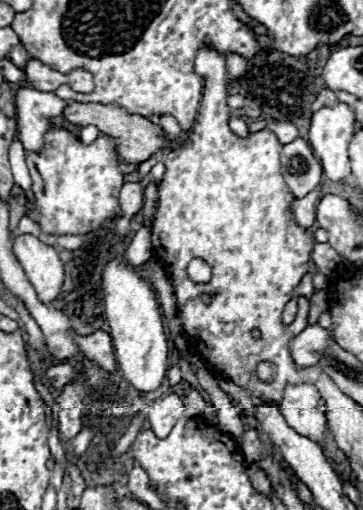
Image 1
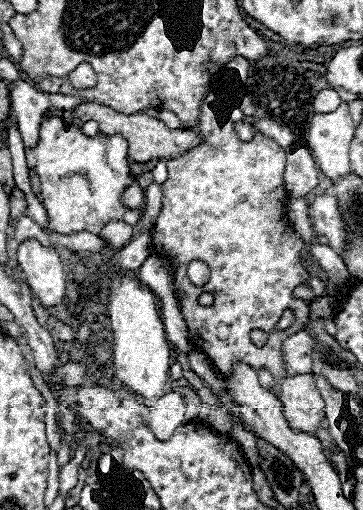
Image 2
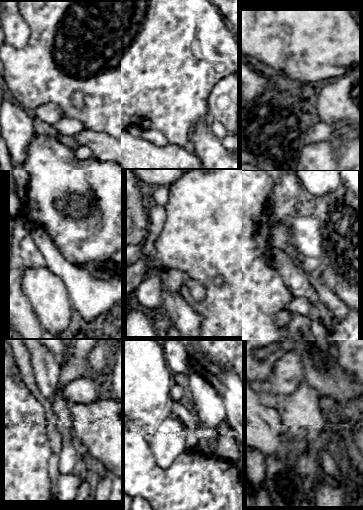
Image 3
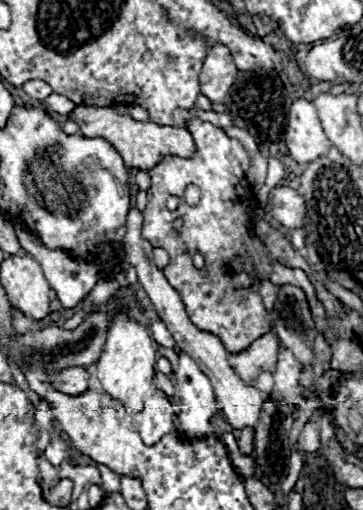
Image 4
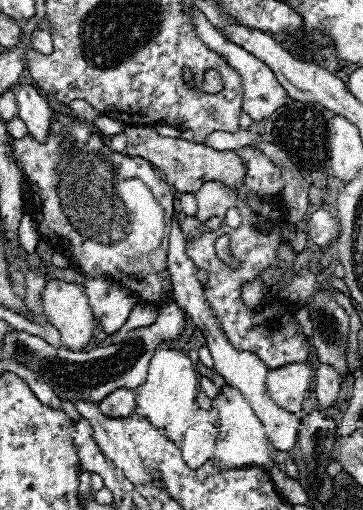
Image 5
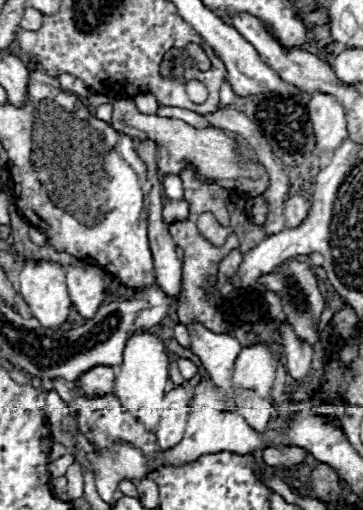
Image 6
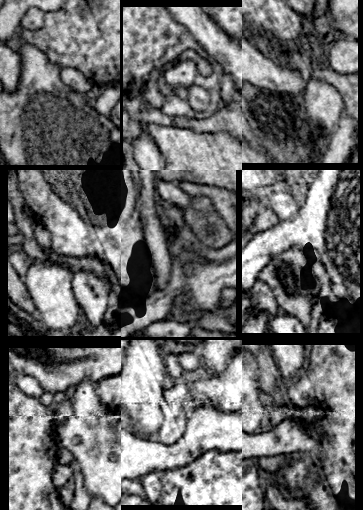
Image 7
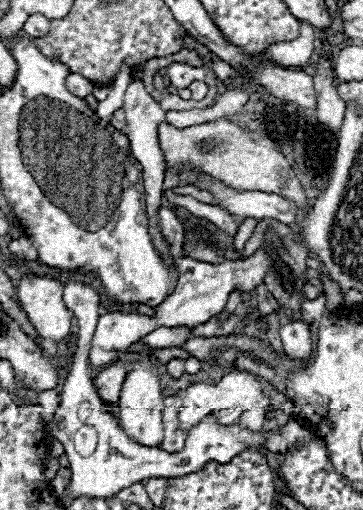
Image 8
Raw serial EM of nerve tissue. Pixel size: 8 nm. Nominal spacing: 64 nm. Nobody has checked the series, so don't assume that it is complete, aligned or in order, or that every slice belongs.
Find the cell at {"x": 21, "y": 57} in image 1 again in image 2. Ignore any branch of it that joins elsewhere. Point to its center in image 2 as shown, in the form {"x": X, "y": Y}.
{"x": 14, "y": 46}

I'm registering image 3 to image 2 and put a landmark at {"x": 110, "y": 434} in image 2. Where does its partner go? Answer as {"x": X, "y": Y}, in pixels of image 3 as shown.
{"x": 110, "y": 447}

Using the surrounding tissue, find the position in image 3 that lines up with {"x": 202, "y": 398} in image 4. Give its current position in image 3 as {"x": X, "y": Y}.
{"x": 216, "y": 424}

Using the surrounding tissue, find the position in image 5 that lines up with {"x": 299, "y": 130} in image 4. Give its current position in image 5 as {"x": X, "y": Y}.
{"x": 341, "y": 153}

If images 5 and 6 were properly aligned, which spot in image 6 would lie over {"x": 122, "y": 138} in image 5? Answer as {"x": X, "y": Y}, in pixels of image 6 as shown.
{"x": 104, "y": 114}

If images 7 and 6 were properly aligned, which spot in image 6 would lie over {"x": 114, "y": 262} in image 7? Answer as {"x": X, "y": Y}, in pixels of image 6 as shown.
{"x": 106, "y": 266}

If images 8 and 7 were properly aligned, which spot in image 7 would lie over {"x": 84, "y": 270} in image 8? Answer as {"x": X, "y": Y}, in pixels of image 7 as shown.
{"x": 92, "y": 266}

